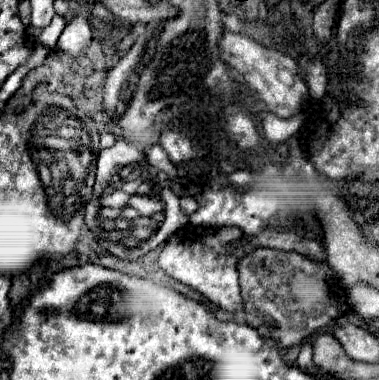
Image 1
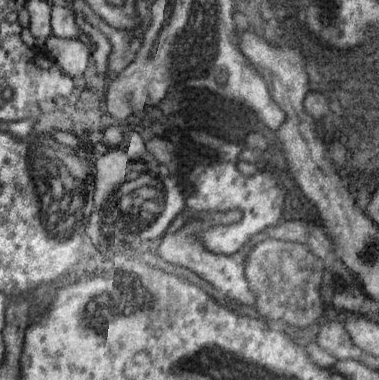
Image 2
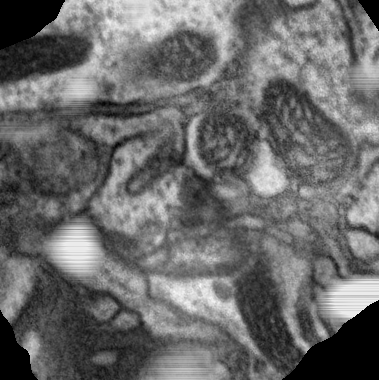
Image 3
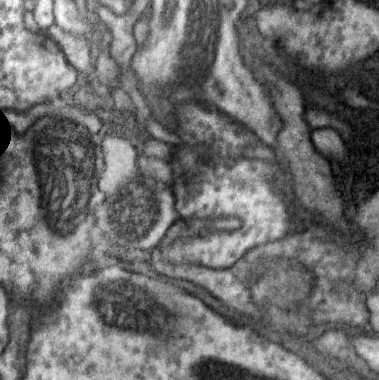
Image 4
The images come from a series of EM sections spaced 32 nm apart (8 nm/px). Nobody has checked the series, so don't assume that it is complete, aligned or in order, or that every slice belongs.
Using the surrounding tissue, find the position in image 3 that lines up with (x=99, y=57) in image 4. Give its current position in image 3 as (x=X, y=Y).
(x=339, y=250)

